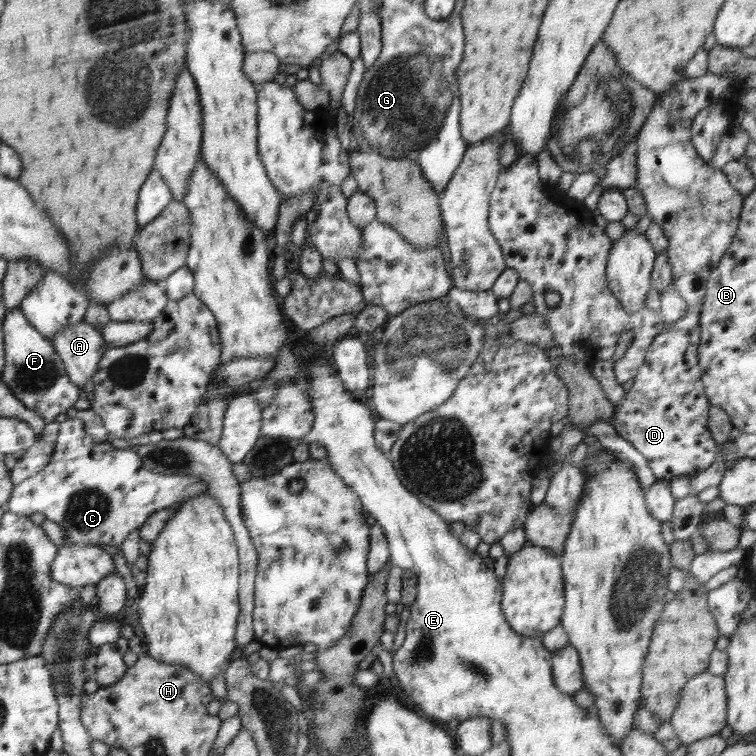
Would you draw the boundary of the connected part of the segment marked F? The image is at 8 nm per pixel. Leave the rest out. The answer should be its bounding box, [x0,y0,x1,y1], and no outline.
[1,310,81,425]

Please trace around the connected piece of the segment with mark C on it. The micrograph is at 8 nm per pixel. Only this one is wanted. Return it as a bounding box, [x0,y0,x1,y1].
[7,418,208,547]

